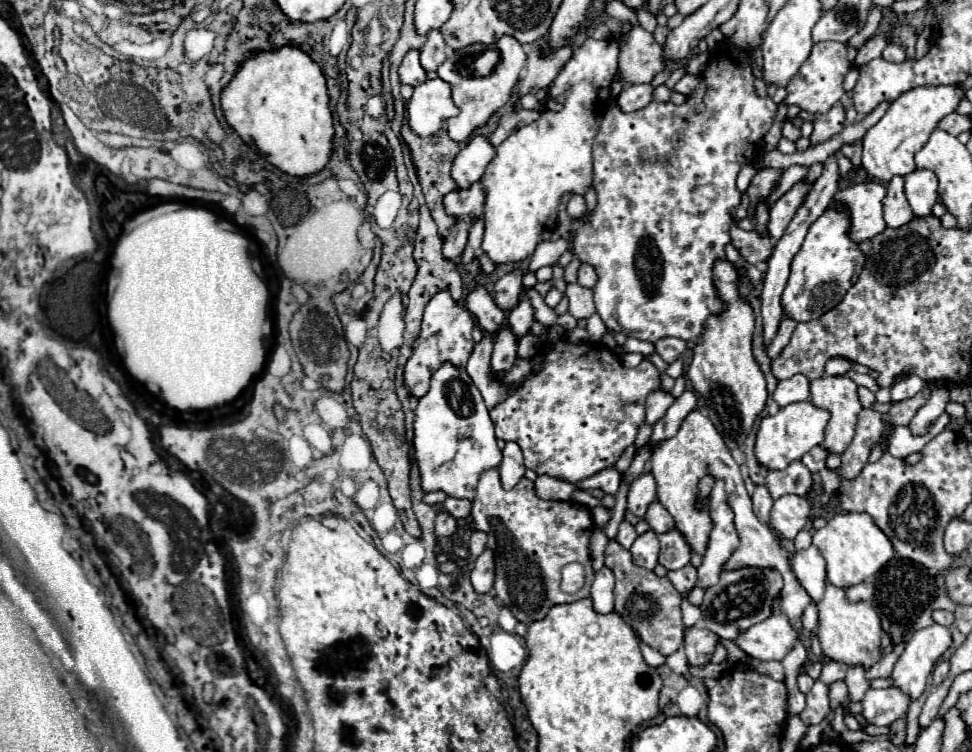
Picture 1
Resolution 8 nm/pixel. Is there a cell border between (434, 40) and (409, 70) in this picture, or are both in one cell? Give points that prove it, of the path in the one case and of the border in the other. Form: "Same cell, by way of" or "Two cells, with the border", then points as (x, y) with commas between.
Two cells, with the border (420, 51), (419, 62), (421, 63), (421, 66), (423, 67), (423, 70), (425, 70), (426, 73)

